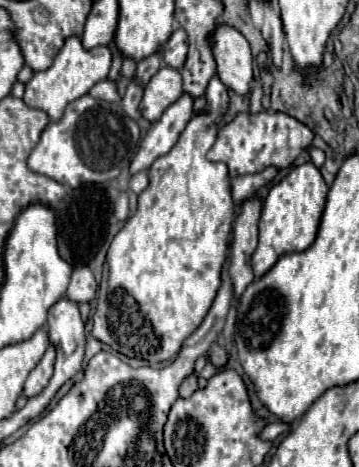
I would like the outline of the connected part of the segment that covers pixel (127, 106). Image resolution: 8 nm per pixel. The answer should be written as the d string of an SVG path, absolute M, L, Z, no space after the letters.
M131 79L129 87L127 87L127 93L123 97L123 109L127 111L127 115L131 115L131 119L141 117L141 113L139 113L141 99L143 99L143 87L135 79Z

